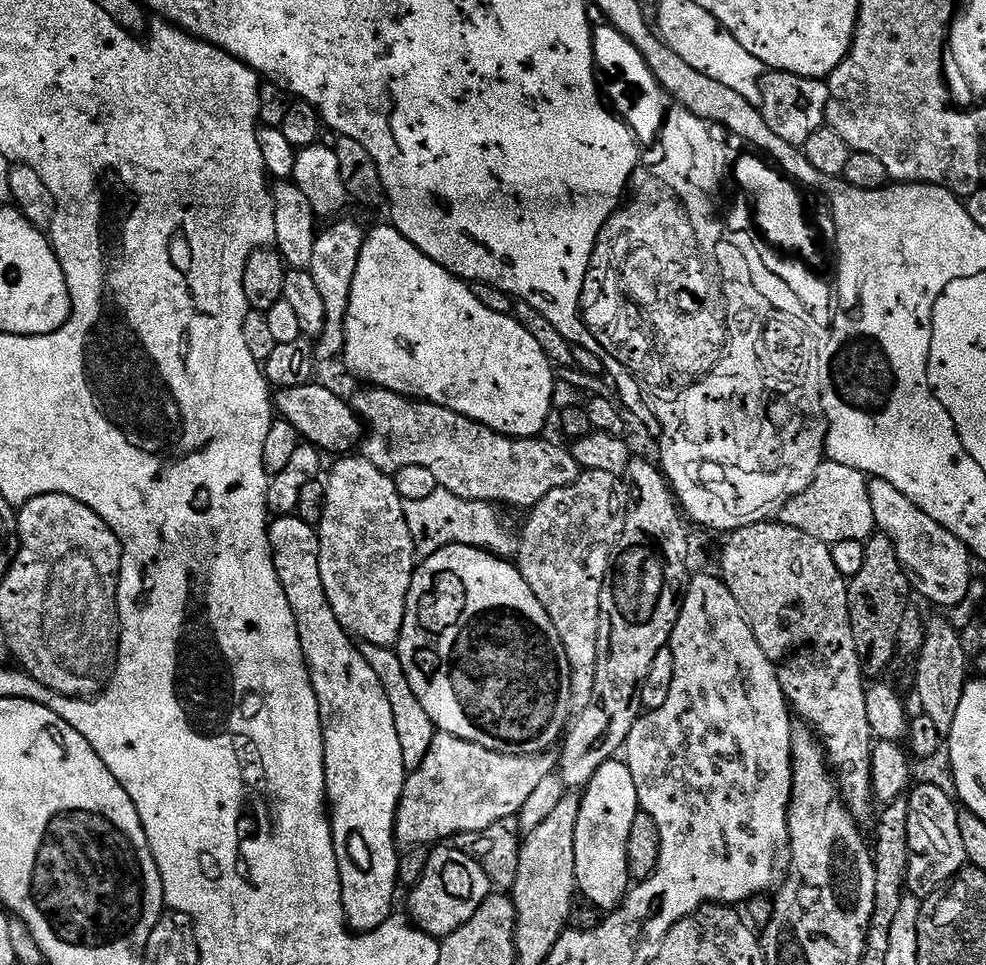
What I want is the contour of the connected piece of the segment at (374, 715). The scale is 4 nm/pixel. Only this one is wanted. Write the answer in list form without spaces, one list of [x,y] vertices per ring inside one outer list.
[[[296,514],[276,516],[268,526],[268,541],[272,547],[274,570],[286,590],[286,598],[298,622],[302,654],[320,707],[320,721],[324,731],[326,803],[330,809],[334,850],[338,858],[344,918],[353,933],[372,934],[393,915],[396,879],[400,876],[401,849],[396,842],[396,811],[406,779],[406,757],[402,742],[398,742],[394,710],[390,710],[390,698],[378,674],[374,674],[370,662],[366,662],[357,641],[344,631],[326,598],[320,573],[320,538],[317,529]]]

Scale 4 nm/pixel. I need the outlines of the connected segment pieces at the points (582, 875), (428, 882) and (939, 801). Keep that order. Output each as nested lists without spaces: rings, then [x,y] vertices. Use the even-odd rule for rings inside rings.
[[[616,763],[601,766],[595,781],[583,793],[574,838],[574,870],[579,895],[601,908],[604,914],[619,908],[630,891],[628,843],[634,818],[640,811],[638,790],[634,790],[634,778],[630,778],[628,765]]]
[[[436,846],[429,852],[432,853],[424,864],[424,873],[408,900],[407,915],[411,923],[421,928],[427,936],[443,938],[458,930],[458,926],[470,922],[478,906],[493,895],[494,889],[486,870],[482,870],[482,866],[478,866],[478,862],[462,850],[454,846]]]
[[[917,783],[907,797],[909,804],[910,862],[907,891],[921,900],[935,897],[969,863],[959,825],[961,809],[953,793],[936,784]]]

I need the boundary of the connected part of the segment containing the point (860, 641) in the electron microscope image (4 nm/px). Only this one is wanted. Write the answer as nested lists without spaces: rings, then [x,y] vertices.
[[[881,532],[875,533],[865,543],[865,548],[866,563],[849,583],[849,608],[861,667],[872,677],[882,673],[896,654],[914,589],[911,577],[901,565],[897,550],[888,536]]]

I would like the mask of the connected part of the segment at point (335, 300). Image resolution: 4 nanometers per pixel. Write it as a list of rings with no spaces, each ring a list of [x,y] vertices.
[[[337,219],[328,229],[321,231],[314,246],[314,260],[310,271],[326,305],[326,322],[318,338],[318,356],[321,361],[332,360],[344,351],[344,323],[350,306],[350,290],[354,286],[354,270],[358,270],[358,257],[362,254],[365,229],[360,229],[352,220]]]

